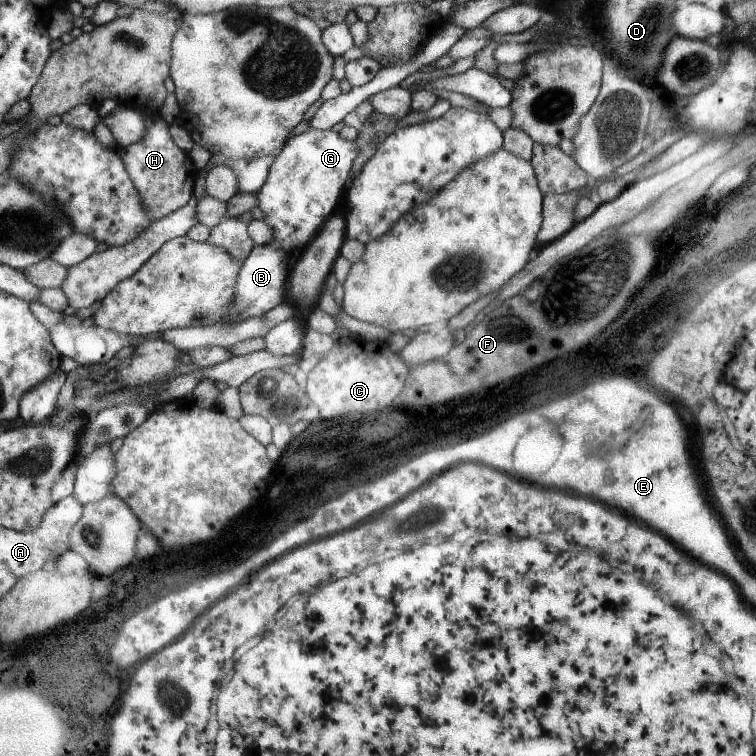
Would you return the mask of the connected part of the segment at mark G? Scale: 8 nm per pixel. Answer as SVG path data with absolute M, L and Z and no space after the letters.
M309 128L305 132L295 135L287 141L281 152L277 153L269 170L265 182L257 191L258 207L263 211L261 220L273 230L271 243L283 247L295 259L304 246L322 228L327 217L333 215L333 210L339 200L339 192L347 182L347 174L351 170L351 162L355 158L355 141L342 140L332 128L322 130Z

